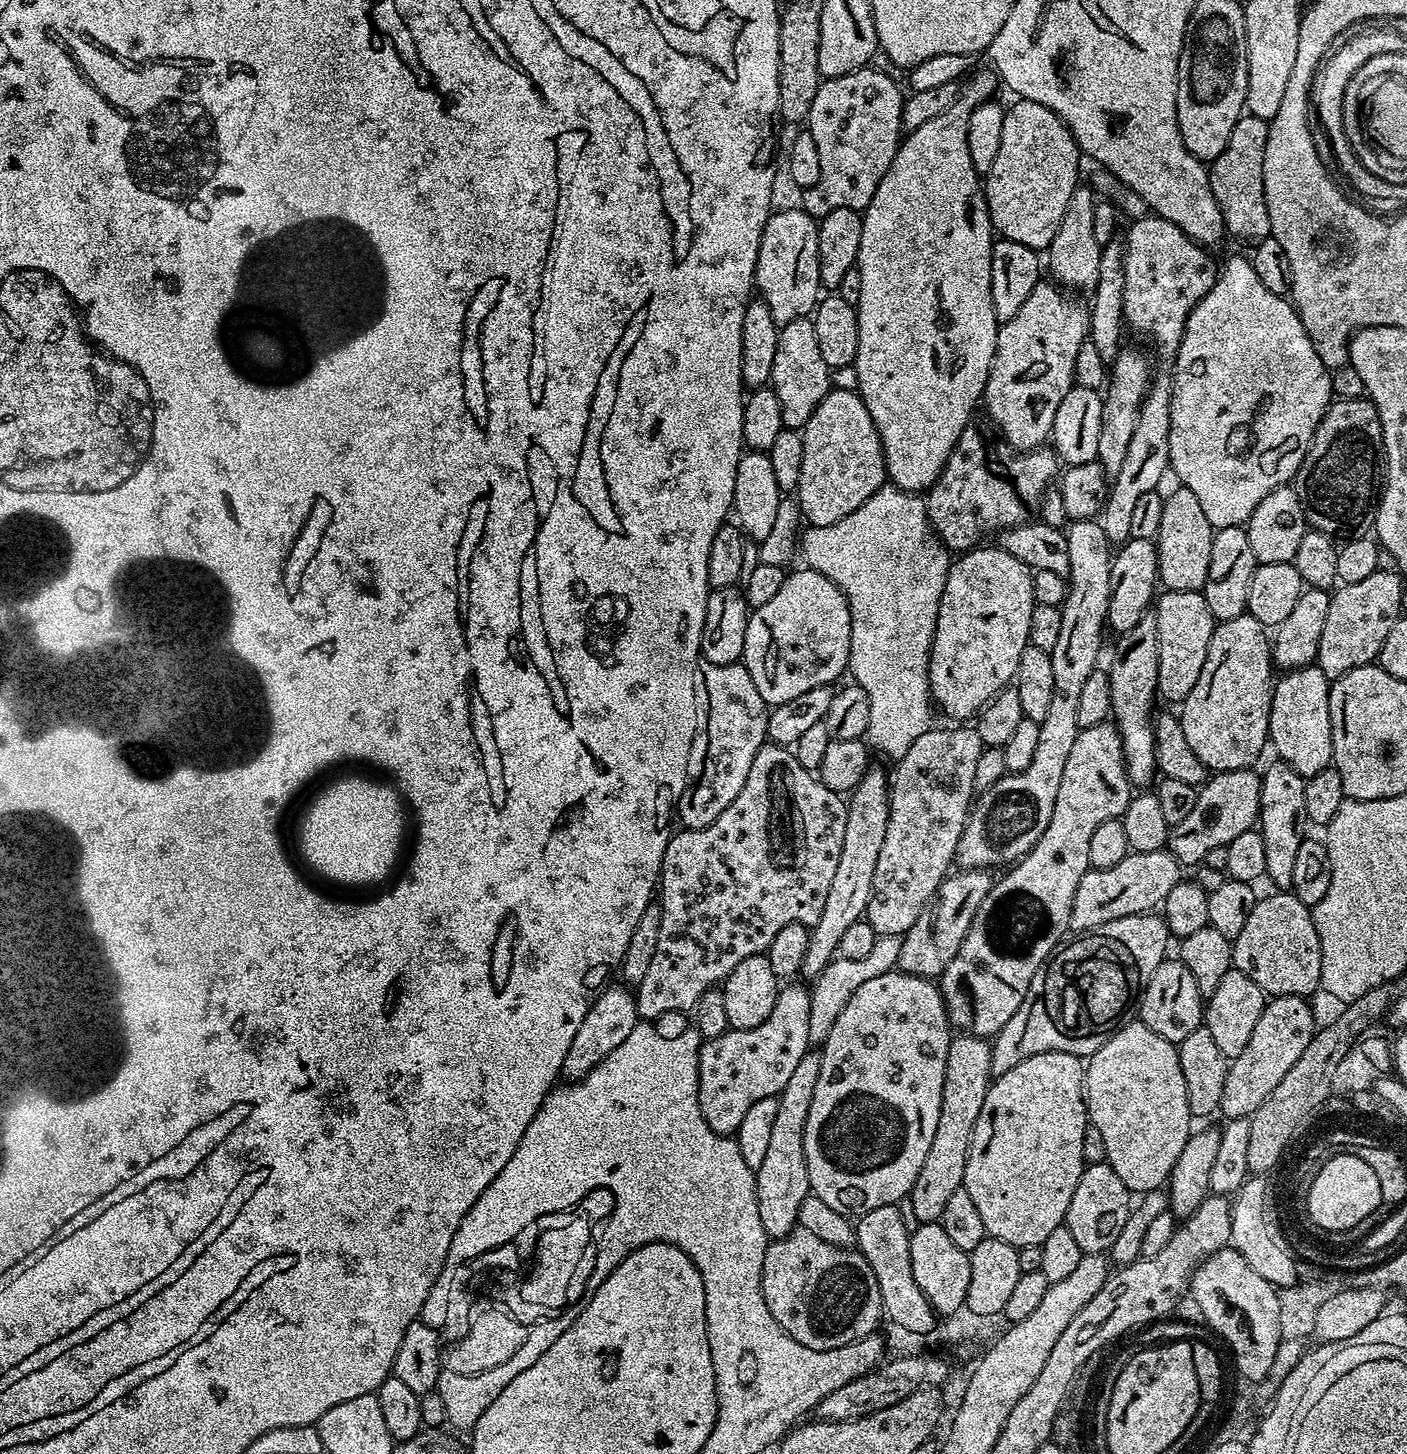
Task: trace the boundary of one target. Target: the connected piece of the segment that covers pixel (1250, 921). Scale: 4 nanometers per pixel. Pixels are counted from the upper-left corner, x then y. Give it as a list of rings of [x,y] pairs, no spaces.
[[[1277,890],[1272,897],[1257,900],[1238,938],[1232,941],[1232,967],[1246,974],[1246,978],[1253,980],[1269,997],[1311,997],[1320,988],[1322,974],[1322,942],[1314,926],[1312,909],[1306,907],[1291,890]]]

